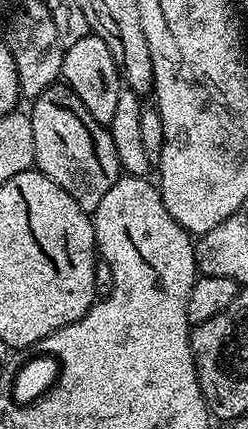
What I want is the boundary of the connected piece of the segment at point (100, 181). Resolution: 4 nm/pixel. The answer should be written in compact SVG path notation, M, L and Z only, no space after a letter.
M62 82L53 83L40 95L33 97L32 104L34 109L29 109L28 115L32 122L32 138L36 142L34 162L37 171L52 178L52 182L61 186L87 214L94 213L96 206L100 206L104 194L112 190L120 175L116 146L112 146L109 127L96 122L96 118L92 118L88 110L84 110L84 102L80 102L80 98L76 98L74 91Z

